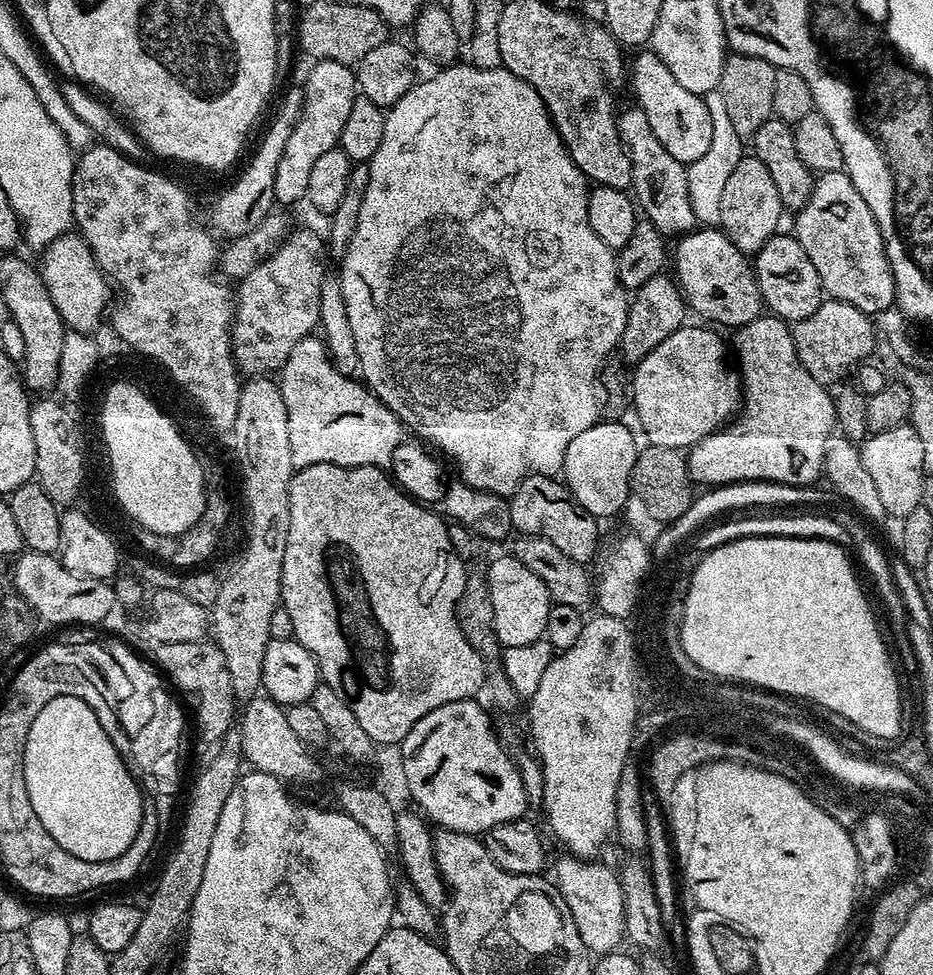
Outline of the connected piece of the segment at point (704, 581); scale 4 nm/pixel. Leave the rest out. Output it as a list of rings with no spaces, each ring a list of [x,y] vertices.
[[[754,536],[742,542],[734,542],[733,547],[713,551],[716,556],[701,559],[700,565],[690,572],[690,579],[687,581],[692,587],[692,596],[686,597],[684,620],[684,645],[687,652],[692,652],[692,657],[700,660],[703,668],[712,668],[712,672],[724,672],[724,676],[744,676],[744,680],[772,684],[772,688],[781,688],[788,692],[804,692],[804,696],[822,701],[822,706],[829,713],[837,712],[842,719],[857,724],[868,736],[895,737],[898,717],[894,714],[894,682],[892,675],[886,674],[884,647],[876,640],[875,624],[878,616],[872,613],[872,608],[852,573],[853,561],[849,553],[841,545],[832,544],[829,540],[801,540],[794,536]]]

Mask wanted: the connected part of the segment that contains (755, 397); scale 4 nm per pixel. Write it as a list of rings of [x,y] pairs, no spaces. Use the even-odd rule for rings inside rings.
[[[762,314],[754,322],[750,322],[746,326],[735,329],[736,336],[736,360],[740,363],[738,367],[738,375],[742,385],[742,407],[738,415],[731,422],[724,425],[723,428],[717,428],[711,432],[706,438],[691,448],[687,453],[688,473],[691,474],[693,481],[700,486],[723,486],[726,484],[735,484],[737,482],[771,482],[774,484],[794,484],[797,486],[812,486],[821,479],[824,470],[824,455],[826,454],[826,446],[828,445],[828,437],[833,435],[836,428],[836,411],[834,410],[834,402],[832,401],[832,392],[825,385],[817,382],[814,378],[810,378],[810,374],[806,374],[806,366],[802,366],[802,362],[798,358],[798,350],[794,346],[794,338],[792,337],[792,328],[780,317],[771,314]]]

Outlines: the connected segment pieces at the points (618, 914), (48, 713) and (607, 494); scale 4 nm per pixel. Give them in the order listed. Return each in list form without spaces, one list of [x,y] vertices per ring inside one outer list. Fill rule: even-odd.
[[[564,854],[554,868],[554,883],[570,908],[571,917],[582,937],[583,945],[596,956],[617,951],[625,941],[625,902],[616,870],[598,863],[598,860]]]
[[[59,696],[54,698],[54,702],[46,702],[38,718],[34,718],[34,726],[30,726],[30,734],[26,738],[24,773],[26,791],[30,794],[30,806],[34,806],[34,814],[38,814],[50,838],[54,838],[62,850],[90,862],[102,862],[122,855],[134,842],[146,807],[135,778],[128,773],[129,765],[126,760],[124,765],[112,740],[115,739],[102,730],[94,710],[90,710],[82,698],[73,696]]]
[[[597,422],[590,430],[582,430],[566,450],[563,483],[572,497],[594,517],[619,517],[627,506],[628,487],[638,451],[637,433],[633,432],[624,422]]]

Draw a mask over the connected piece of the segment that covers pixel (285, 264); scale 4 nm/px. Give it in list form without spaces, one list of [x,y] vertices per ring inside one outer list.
[[[295,232],[285,236],[262,263],[254,266],[254,270],[239,281],[234,292],[236,311],[232,317],[232,357],[236,360],[237,369],[249,377],[275,373],[284,365],[286,358],[290,358],[290,350],[294,350],[302,338],[317,331],[320,291],[324,288],[324,268],[320,263],[324,256],[326,260],[326,244],[312,232]]]

